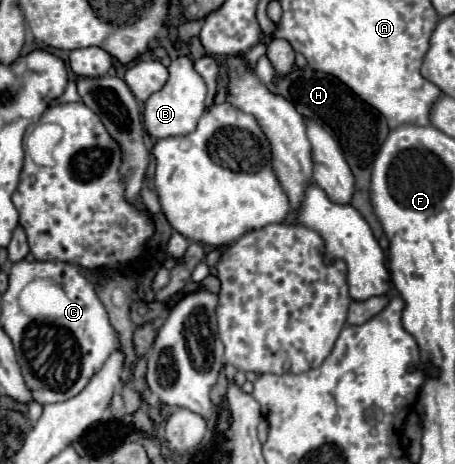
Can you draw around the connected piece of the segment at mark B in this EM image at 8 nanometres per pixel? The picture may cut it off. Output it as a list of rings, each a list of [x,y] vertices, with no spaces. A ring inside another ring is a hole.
[[[179,56],[171,60],[167,84],[159,92],[151,94],[149,100],[145,102],[143,122],[145,122],[147,132],[157,140],[193,132],[197,126],[197,120],[201,118],[205,110],[205,96],[207,96],[207,86],[203,78],[197,74],[197,70],[193,68],[193,60],[187,56]]]

